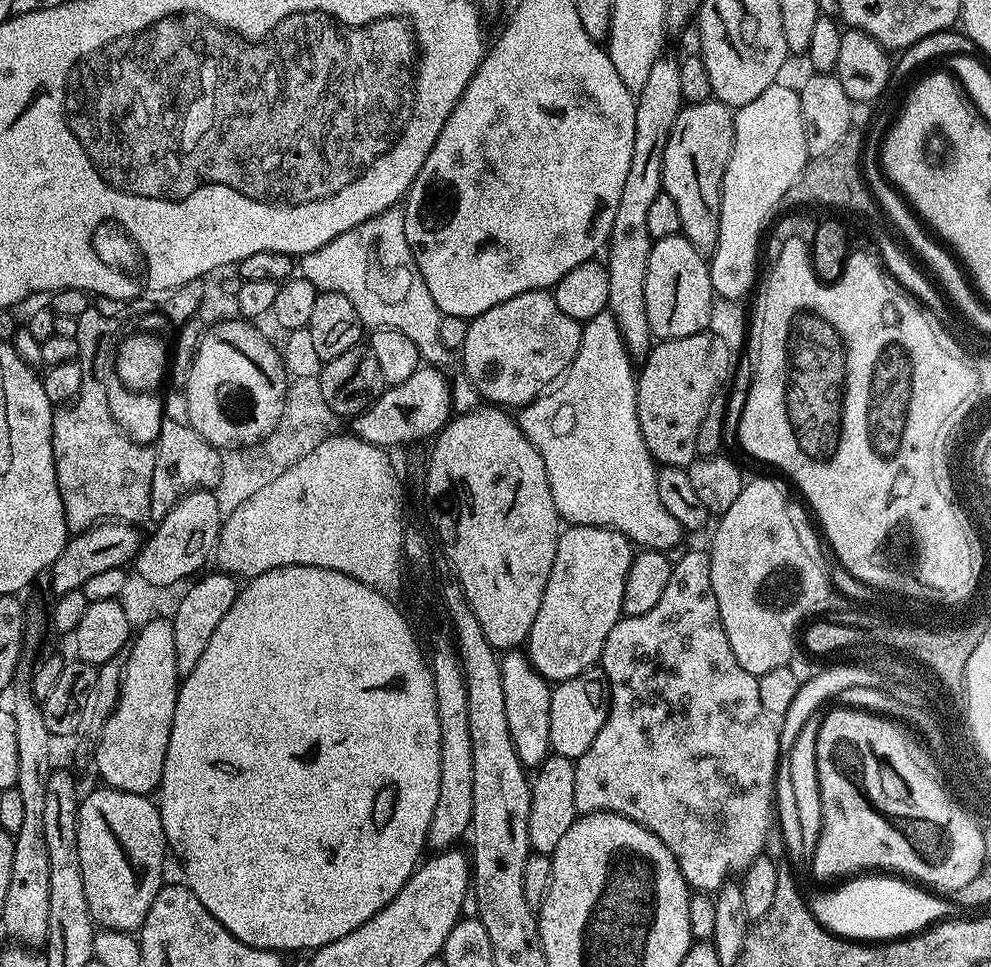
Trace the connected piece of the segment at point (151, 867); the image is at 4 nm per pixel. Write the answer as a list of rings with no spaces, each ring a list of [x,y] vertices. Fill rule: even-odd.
[[[107,786],[99,787],[79,801],[77,814],[78,855],[86,903],[93,921],[101,929],[113,928],[115,932],[135,933],[143,924],[158,890],[166,883],[164,877],[166,841],[162,818],[159,807],[153,801],[151,804],[148,796],[130,794]]]

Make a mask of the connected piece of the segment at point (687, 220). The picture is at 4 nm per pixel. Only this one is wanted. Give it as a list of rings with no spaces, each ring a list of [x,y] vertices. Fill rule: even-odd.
[[[715,98],[697,104],[685,103],[678,118],[674,118],[674,126],[670,126],[670,138],[666,138],[662,191],[674,198],[681,233],[701,254],[711,254],[718,242],[720,187],[734,146],[735,121],[733,109]]]

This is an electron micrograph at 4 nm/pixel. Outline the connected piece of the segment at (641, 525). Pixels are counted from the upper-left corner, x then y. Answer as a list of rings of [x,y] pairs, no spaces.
[[[607,310],[599,312],[594,318],[583,321],[580,329],[578,354],[574,358],[574,362],[568,367],[568,371],[564,373],[555,387],[519,409],[518,423],[522,434],[526,434],[526,438],[530,438],[534,450],[538,450],[538,454],[542,454],[542,462],[546,466],[546,478],[550,482],[550,494],[554,498],[556,513],[559,514],[565,525],[577,524],[578,526],[614,528],[617,532],[621,532],[622,535],[628,537],[633,545],[639,546],[641,549],[668,554],[671,553],[671,548],[677,547],[676,549],[679,549],[681,547],[681,545],[679,546],[680,536],[683,537],[685,531],[684,527],[667,512],[666,506],[662,506],[662,498],[658,498],[658,478],[656,477],[658,465],[653,460],[652,455],[648,453],[648,447],[644,441],[644,435],[640,429],[638,414],[636,413],[636,377],[634,360],[633,357],[629,356],[628,348],[624,345],[624,335],[620,333],[618,322],[613,318],[611,312]]]

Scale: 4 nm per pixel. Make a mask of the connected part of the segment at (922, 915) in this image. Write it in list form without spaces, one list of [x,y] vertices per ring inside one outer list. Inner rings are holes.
[[[860,874],[829,888],[832,888],[829,892],[820,892],[816,897],[811,897],[810,907],[814,918],[823,928],[829,928],[835,936],[843,936],[846,940],[898,940],[922,932],[941,920],[958,920],[962,916],[960,905],[951,899],[941,898],[927,887],[917,886],[892,874]]]

